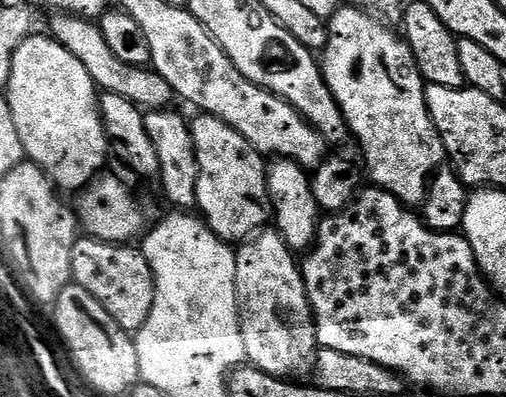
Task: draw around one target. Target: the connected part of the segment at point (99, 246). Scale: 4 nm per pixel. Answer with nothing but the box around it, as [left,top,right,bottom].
[71,235,155,335]

